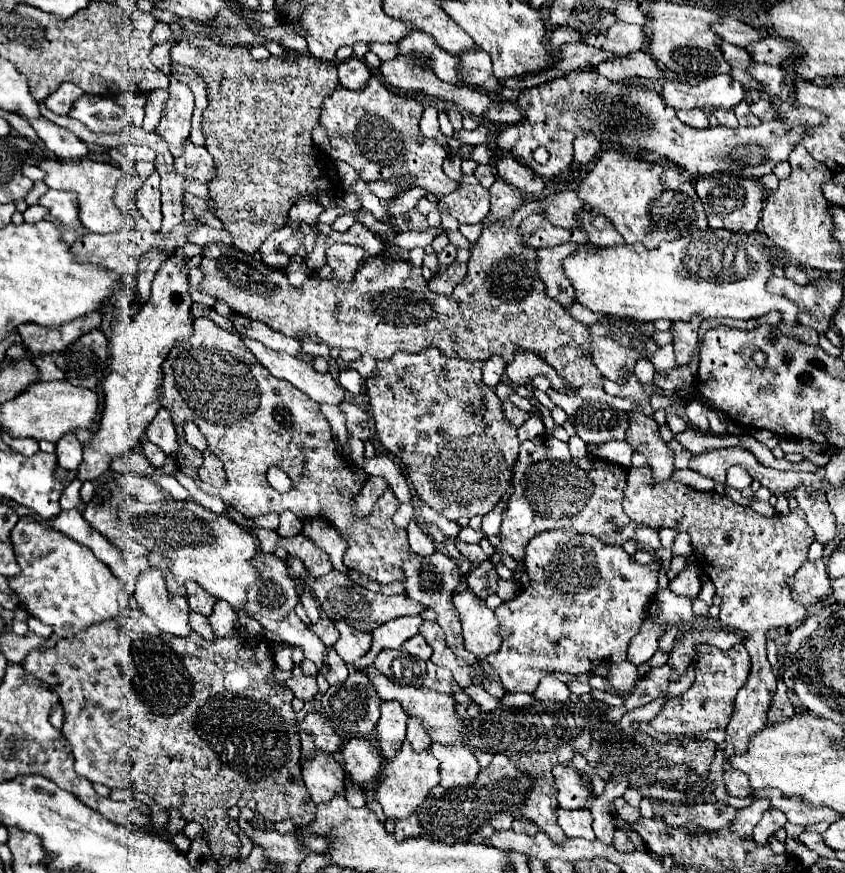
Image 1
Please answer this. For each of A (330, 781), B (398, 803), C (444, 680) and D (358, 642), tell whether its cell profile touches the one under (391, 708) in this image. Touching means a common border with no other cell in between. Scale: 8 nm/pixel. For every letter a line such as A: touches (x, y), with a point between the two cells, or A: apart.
A: apart
B: touches (396, 752)
C: apart
D: apart

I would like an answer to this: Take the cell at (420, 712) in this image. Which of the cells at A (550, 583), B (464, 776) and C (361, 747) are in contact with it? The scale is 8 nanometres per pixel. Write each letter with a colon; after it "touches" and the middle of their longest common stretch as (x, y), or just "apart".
A: apart
B: touches (446, 743)
C: apart

